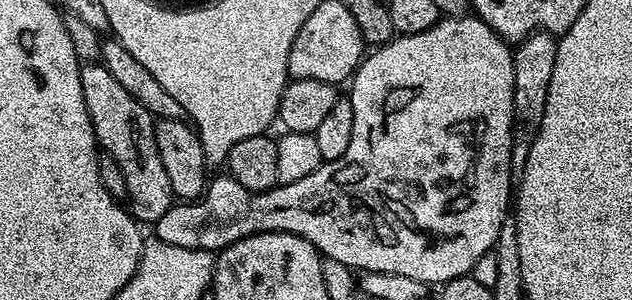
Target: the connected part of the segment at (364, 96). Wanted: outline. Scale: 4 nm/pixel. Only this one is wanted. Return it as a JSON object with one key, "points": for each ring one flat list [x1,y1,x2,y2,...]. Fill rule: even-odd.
{"points":[[477,16,439,17,438,23,432,28,415,34,395,36,363,57,361,66,355,70,348,86,348,97,352,104,352,140,348,144,348,152,344,152,340,160,323,162,320,168,316,168,316,172,312,172,312,176,304,176,304,180,281,183,259,194,252,193,248,188,244,188,244,184,231,178,229,173,222,172,219,178,209,179,206,192,201,198,170,206,168,212,160,216,160,220,153,222,153,237,164,244,176,244,176,248,217,252,231,246,236,240,244,240,244,236,260,232,288,232,307,238,323,258,340,260,340,264,348,264,355,272,395,273,429,284,445,284,448,280,456,280,471,273,480,256,493,251,494,245,498,243,500,228,512,210,510,161,514,147,513,87,514,56,511,47,486,21]]}

